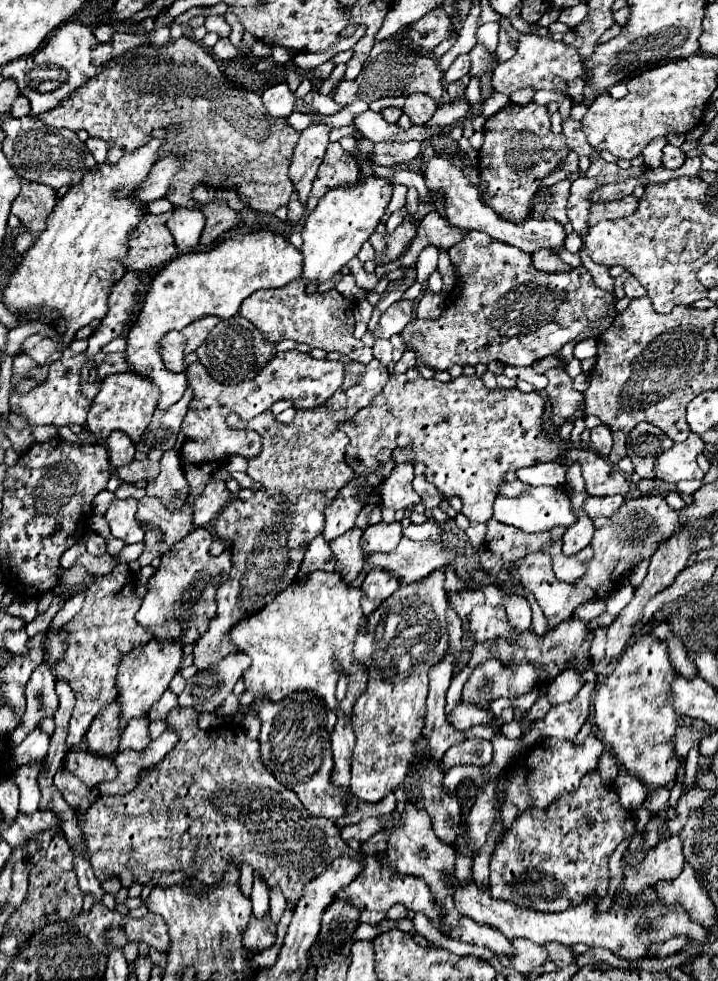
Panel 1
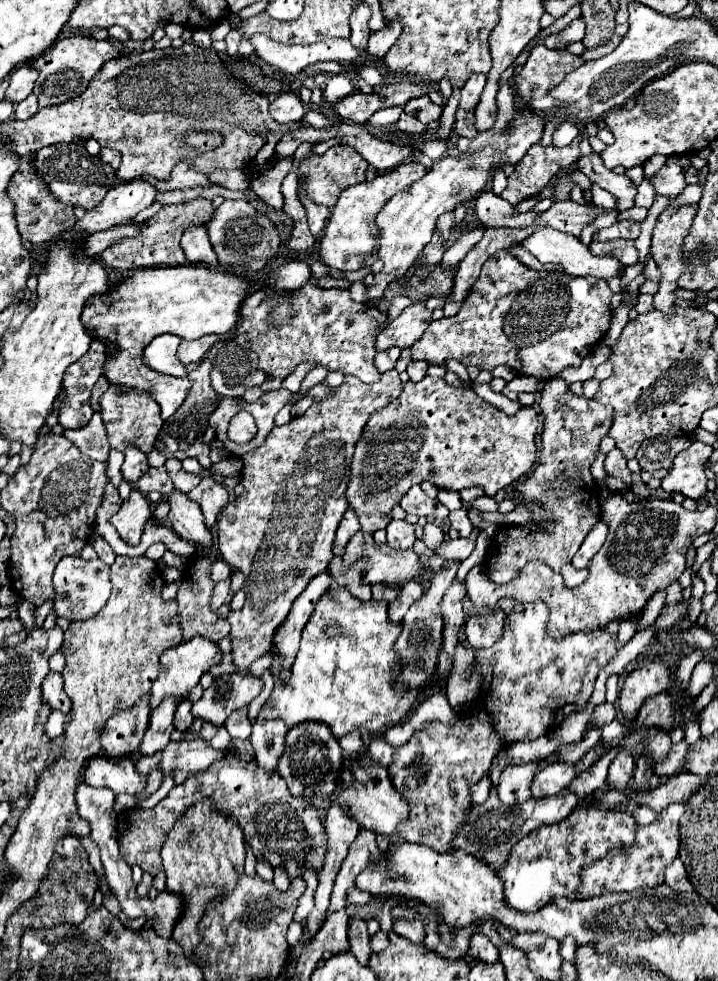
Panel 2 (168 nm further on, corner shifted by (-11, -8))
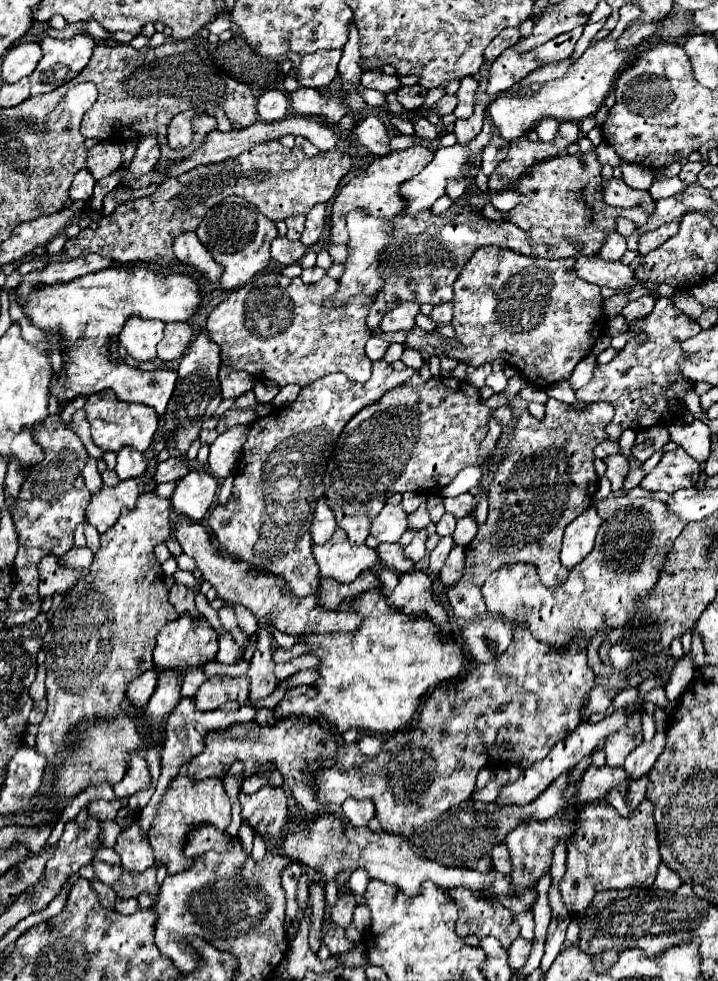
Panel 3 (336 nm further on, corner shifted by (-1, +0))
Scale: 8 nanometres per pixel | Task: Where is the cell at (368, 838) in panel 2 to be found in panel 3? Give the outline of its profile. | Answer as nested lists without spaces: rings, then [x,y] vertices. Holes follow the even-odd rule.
[[[346,799],[342,803],[342,811],[345,821],[352,826],[367,826],[374,817],[374,803],[370,799]]]

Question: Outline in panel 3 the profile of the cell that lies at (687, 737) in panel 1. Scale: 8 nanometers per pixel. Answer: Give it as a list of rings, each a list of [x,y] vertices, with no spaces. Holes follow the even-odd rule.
[[[658,707],[653,717],[657,728],[656,737],[654,737],[650,743],[638,745],[638,747],[626,757],[624,769],[626,769],[626,773],[630,773],[630,781],[636,781],[636,779],[640,779],[642,775],[648,775],[650,769],[654,767],[654,761],[658,759],[658,755],[660,755],[662,749],[664,749],[664,741],[666,741],[665,722],[667,719],[665,708]]]

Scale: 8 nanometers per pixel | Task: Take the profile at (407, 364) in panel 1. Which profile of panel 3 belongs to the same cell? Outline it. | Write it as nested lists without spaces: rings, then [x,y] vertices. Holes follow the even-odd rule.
[[[406,349],[404,355],[402,355],[402,363],[406,367],[412,367],[412,369],[420,369],[422,363],[424,363],[424,357],[420,351],[414,351],[414,349]]]

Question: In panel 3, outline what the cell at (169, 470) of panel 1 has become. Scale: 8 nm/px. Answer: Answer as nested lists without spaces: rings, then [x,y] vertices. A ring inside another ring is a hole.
[[[178,517],[176,539],[182,545],[182,551],[188,557],[196,559],[196,565],[202,571],[202,579],[212,583],[218,597],[222,597],[228,603],[244,605],[258,619],[270,615],[270,621],[282,633],[294,633],[294,635],[302,635],[306,631],[308,631],[308,635],[310,633],[330,633],[330,631],[344,631],[344,633],[352,631],[354,633],[354,629],[358,629],[358,625],[362,625],[362,617],[358,617],[358,613],[328,611],[328,609],[320,607],[320,599],[314,595],[302,597],[302,599],[292,595],[290,589],[286,589],[286,585],[284,585],[286,581],[282,581],[282,577],[272,577],[272,573],[258,573],[258,569],[254,569],[254,565],[222,555],[222,551],[216,549],[210,533],[200,523],[194,523],[186,517]]]

